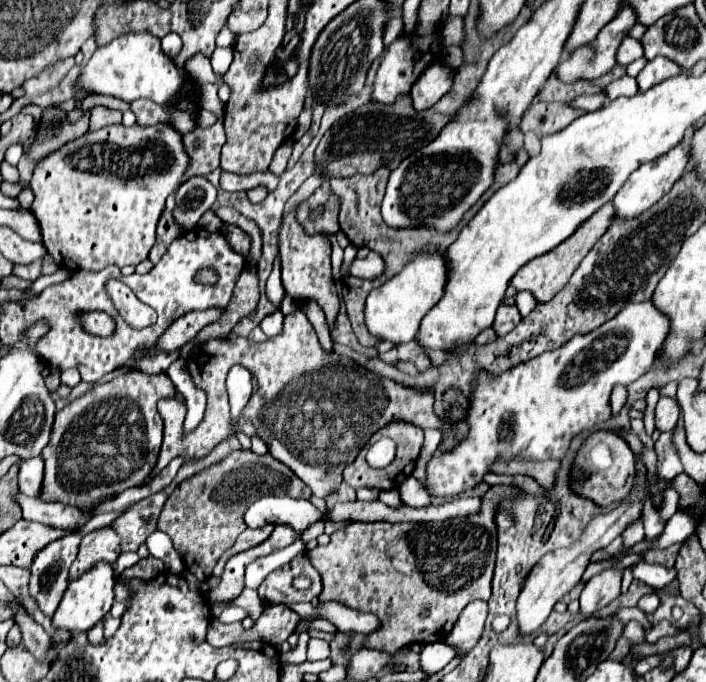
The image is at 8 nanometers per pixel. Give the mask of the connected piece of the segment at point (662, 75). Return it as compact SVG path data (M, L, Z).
M656 57L656 59L648 61L646 67L640 71L640 75L636 77L638 89L640 91L648 91L656 83L662 83L662 81L666 81L670 77L676 77L680 71L682 69L674 61L670 61L666 57Z

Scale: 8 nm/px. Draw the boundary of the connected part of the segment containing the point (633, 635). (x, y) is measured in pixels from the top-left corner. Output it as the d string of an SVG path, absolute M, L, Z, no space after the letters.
M630 621L630 623L626 625L624 637L632 639L634 643L642 643L642 641L644 641L644 627L642 627L642 623L638 623L638 621Z

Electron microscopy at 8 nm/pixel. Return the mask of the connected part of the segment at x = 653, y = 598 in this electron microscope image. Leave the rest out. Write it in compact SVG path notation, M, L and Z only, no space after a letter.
M656 592L643 596L638 602L638 607L640 607L642 611L646 611L646 613L652 613L658 605L660 605L660 599Z

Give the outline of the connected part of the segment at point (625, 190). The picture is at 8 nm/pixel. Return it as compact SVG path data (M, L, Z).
M684 141L684 143L678 143L678 147L672 147L666 155L654 159L654 163L646 163L644 167L638 167L638 171L634 171L634 175L630 175L630 179L626 179L626 183L622 185L622 189L614 197L616 217L618 219L632 219L632 217L640 215L642 211L646 211L648 207L652 207L684 175L688 161L690 161L690 147Z

